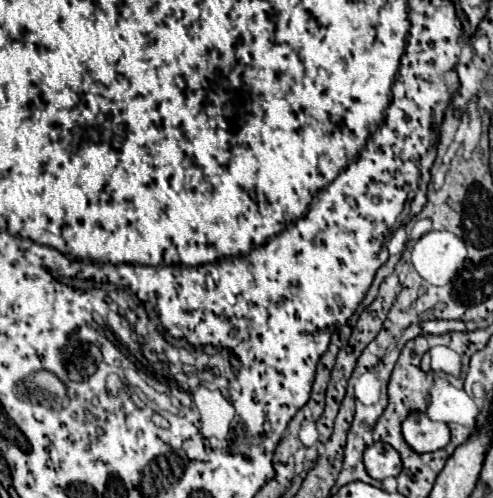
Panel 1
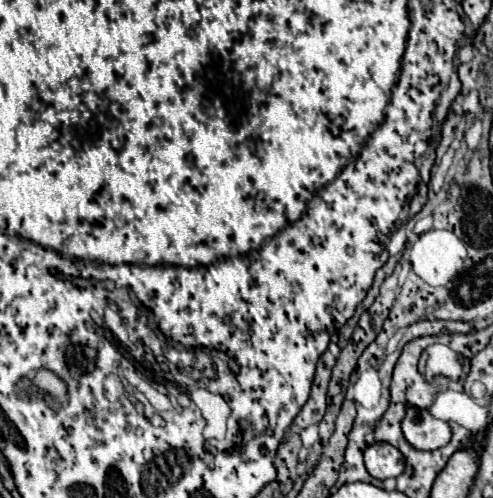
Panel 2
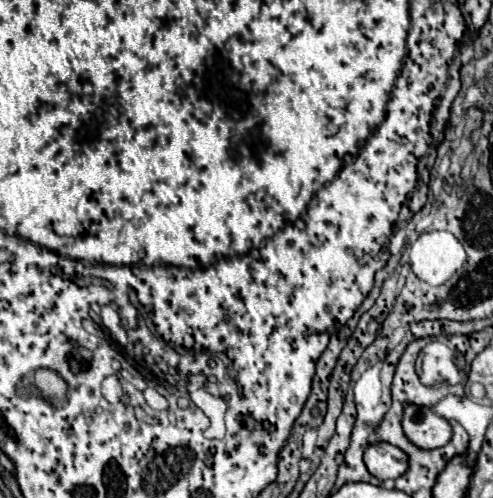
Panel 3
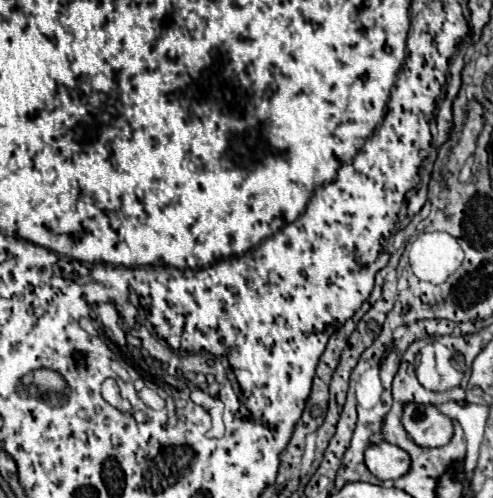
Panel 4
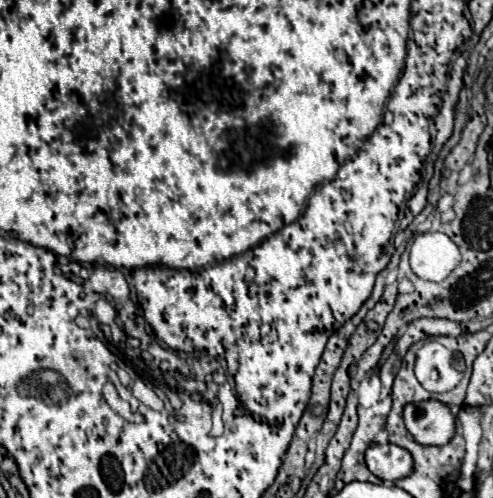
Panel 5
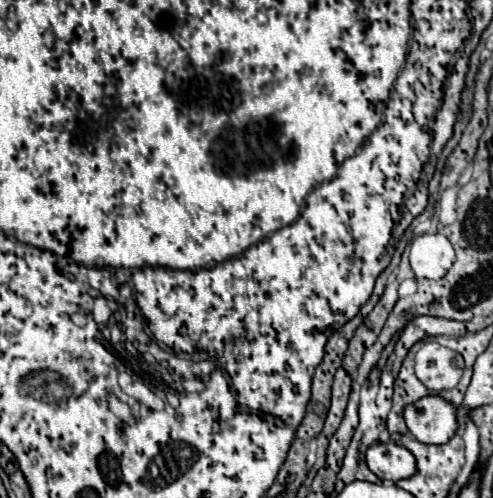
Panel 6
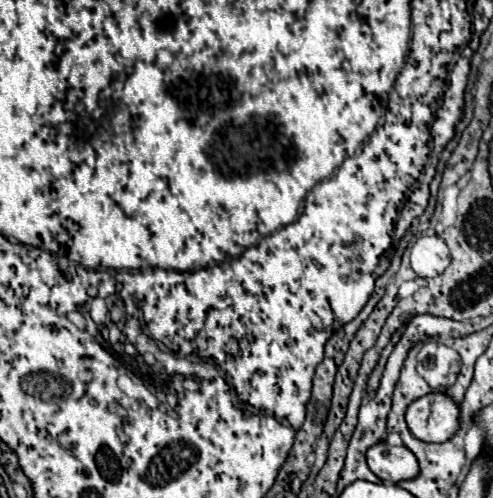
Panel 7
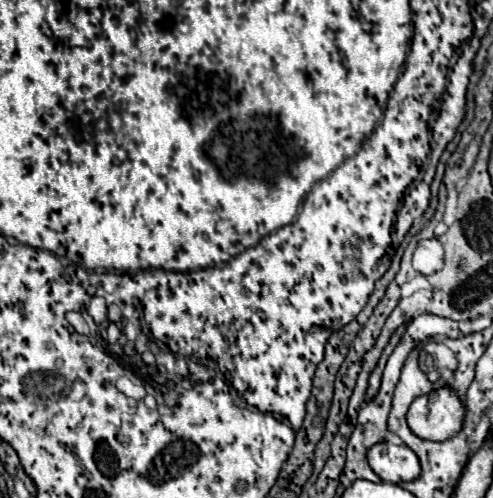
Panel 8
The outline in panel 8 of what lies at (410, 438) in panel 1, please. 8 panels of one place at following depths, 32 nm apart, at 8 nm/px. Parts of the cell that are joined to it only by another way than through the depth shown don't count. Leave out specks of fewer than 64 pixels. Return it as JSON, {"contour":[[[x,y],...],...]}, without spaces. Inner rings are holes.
{"contour":[[[440,388],[426,396],[416,398],[406,414],[410,430],[432,442],[444,442],[462,428],[464,404],[452,392],[452,388]]]}

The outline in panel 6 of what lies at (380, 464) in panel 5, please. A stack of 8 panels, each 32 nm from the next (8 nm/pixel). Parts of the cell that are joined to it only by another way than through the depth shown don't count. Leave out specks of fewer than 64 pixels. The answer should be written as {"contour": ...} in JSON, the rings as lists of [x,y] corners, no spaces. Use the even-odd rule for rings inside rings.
{"contour":[[[394,442],[372,444],[366,452],[368,468],[380,478],[388,482],[398,482],[402,478],[410,478],[416,472],[414,456]]]}

